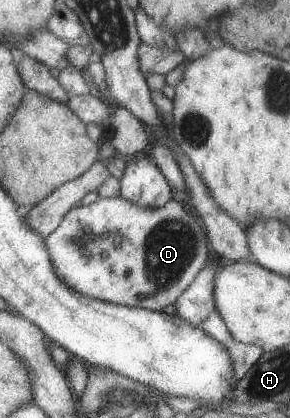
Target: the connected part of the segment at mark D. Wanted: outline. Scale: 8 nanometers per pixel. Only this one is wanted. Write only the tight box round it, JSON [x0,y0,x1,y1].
[44,195,210,311]

